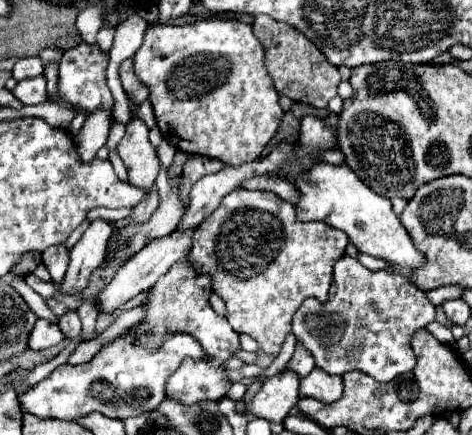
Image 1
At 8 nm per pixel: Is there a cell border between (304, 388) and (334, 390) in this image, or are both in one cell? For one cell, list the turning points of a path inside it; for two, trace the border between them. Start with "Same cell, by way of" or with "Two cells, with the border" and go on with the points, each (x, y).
Same cell, by way of (317, 381)

